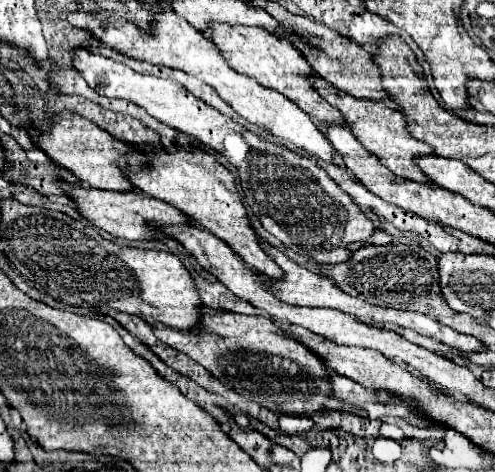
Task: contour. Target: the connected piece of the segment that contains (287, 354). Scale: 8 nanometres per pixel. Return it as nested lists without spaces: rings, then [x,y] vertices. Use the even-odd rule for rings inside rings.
[[[222,312],[222,314],[202,314],[200,316],[200,330],[196,332],[184,332],[184,330],[170,330],[168,326],[154,326],[156,338],[160,342],[188,354],[194,362],[202,364],[214,378],[220,378],[226,388],[232,388],[234,392],[246,396],[252,402],[258,402],[260,406],[278,412],[278,414],[312,414],[320,412],[322,404],[332,396],[332,386],[326,378],[326,366],[316,354],[312,354],[304,344],[286,338],[278,326],[270,322],[266,316],[244,316],[234,312]]]

